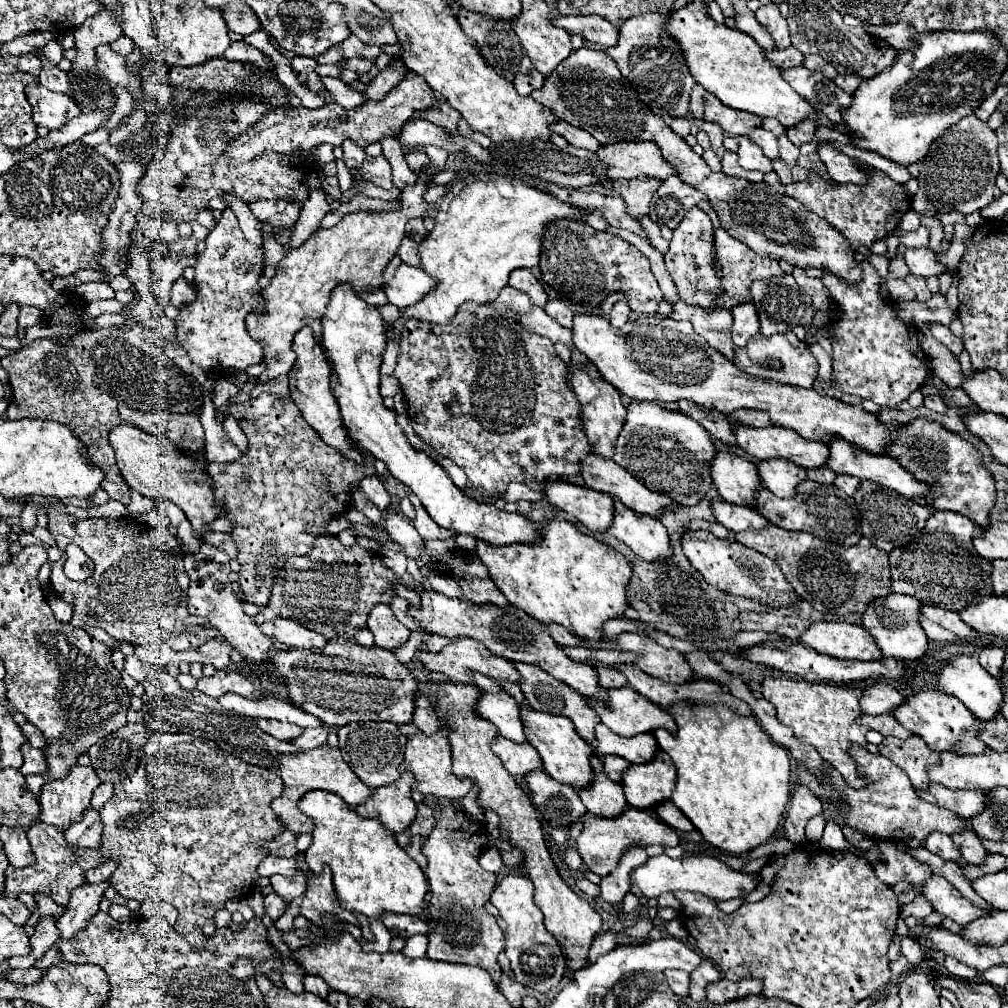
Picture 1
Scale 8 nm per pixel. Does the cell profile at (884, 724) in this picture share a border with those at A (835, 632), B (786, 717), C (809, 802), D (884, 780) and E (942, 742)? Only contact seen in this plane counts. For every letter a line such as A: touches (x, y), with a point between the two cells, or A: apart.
A: apart
B: touches (860, 723)
C: apart
D: apart
E: touches (901, 724)

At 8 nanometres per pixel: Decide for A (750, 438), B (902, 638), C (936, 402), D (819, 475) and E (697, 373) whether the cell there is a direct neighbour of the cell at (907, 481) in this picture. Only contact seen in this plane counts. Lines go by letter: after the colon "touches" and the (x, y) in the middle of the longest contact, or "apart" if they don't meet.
A: touches (828, 455)
B: apart
C: apart
D: touches (831, 470)
E: touches (856, 447)

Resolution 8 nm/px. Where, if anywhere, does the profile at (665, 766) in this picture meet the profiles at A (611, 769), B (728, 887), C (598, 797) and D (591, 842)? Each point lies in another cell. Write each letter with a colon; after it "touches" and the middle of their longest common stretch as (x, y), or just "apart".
A: touches (625, 772)
B: apart
C: touches (624, 792)
D: touches (641, 808)

